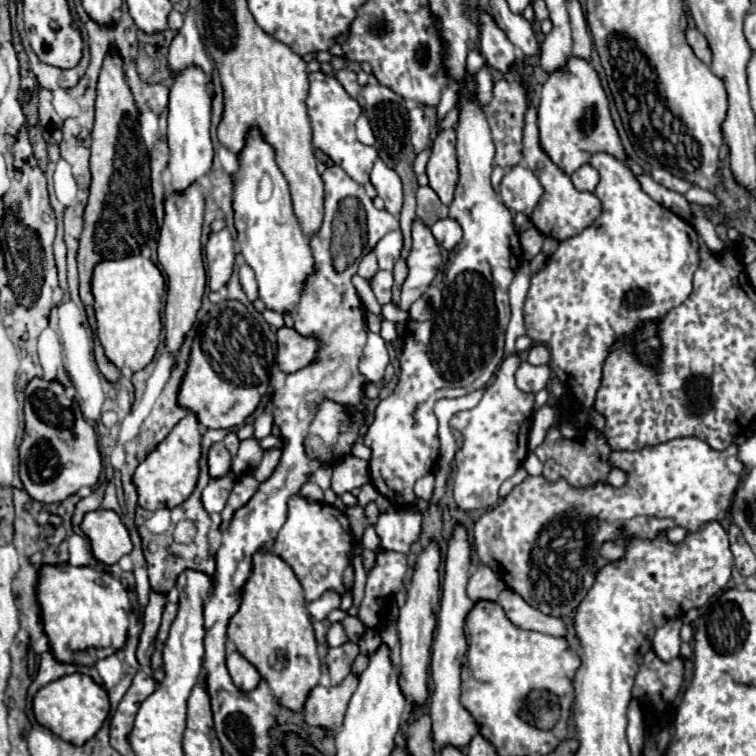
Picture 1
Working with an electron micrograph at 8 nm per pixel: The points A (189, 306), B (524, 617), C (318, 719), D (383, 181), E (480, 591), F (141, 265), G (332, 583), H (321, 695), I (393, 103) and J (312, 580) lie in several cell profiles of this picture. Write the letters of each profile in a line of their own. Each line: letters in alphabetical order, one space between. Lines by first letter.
A
B
C H
D
E
F
G J
I

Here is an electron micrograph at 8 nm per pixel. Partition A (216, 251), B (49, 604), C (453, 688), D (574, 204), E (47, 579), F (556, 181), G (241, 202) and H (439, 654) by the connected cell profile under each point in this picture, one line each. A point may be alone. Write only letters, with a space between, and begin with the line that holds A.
A
B E
C H
D F
G

